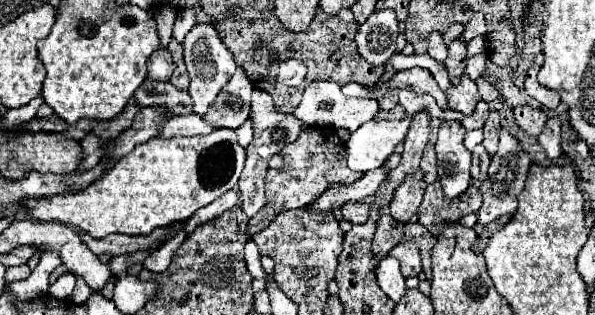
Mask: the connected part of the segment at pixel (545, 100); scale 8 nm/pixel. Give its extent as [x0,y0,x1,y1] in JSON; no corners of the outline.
[525,65,559,111]

